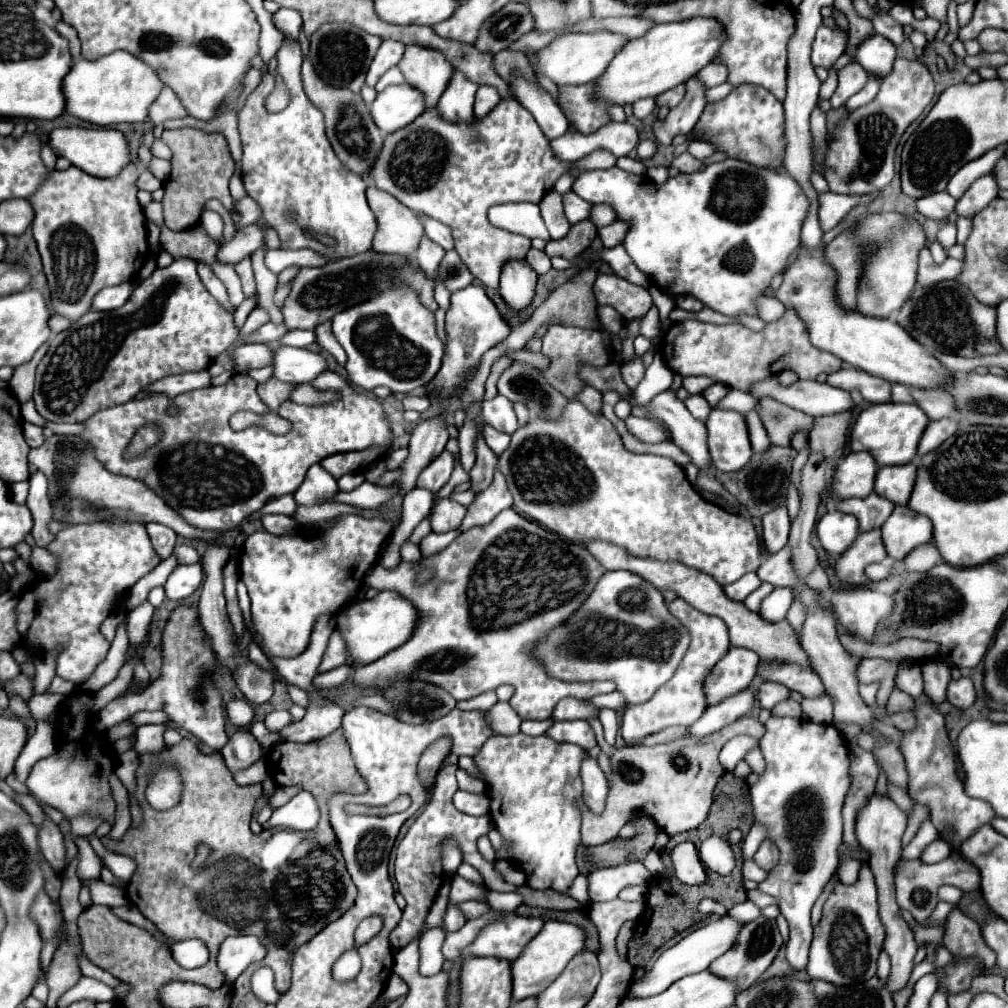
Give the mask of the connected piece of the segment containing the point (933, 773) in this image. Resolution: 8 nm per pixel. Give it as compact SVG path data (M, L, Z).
M923 700L915 704L913 714L917 720L915 728L907 730L899 740L909 772L909 792L915 802L927 804L931 808L931 822L935 824L937 830L943 830L947 824L951 824L953 844L957 846L967 836L971 836L981 824L989 824L989 820L995 814L991 812L991 806L987 802L969 798L965 794L961 778L957 776L955 754L945 732L945 720L943 714L937 710L937 706L931 700Z

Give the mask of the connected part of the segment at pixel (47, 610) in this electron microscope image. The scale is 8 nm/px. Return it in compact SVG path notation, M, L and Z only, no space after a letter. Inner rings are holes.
M129 522L67 526L57 532L49 552L59 556L57 574L39 580L33 590L23 594L17 606L17 626L29 646L39 652L63 646L65 650L57 658L57 674L79 686L91 678L109 652L111 644L99 632L101 622L113 614L117 600L163 560L155 556L143 524Z

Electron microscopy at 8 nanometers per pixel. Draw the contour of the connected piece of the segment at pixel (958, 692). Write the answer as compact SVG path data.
M971 678L951 680L949 688L947 688L947 700L959 710L969 708L977 700L977 692L975 692L975 686L973 686Z

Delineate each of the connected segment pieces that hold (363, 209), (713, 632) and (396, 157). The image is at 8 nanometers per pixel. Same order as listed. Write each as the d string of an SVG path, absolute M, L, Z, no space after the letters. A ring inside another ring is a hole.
M283 40L281 50L277 52L277 70L283 76L283 84L289 92L289 104L281 112L269 112L265 108L265 98L273 92L275 80L271 74L267 74L261 84L255 88L255 92L247 98L245 108L238 117L238 128L243 142L243 184L247 194L261 206L263 218L279 232L281 248L283 250L299 250L299 248L311 248L315 252L321 252L329 260L341 260L355 256L359 252L365 252L371 248L371 240L375 234L375 216L365 202L365 180L361 176L355 176L333 152L327 136L325 136L325 124L323 114L307 100L307 94L303 92L303 80L301 80L301 48L299 42ZM293 212L295 220L289 222L283 214ZM313 234L327 234L337 240L335 248L325 248L319 240L311 238Z
M681 598L673 600L669 604L671 614L691 632L691 644L687 654L683 656L679 668L675 670L673 678L669 682L665 682L651 700L643 702L643 704L627 704L625 712L623 712L623 720L621 720L621 736L625 742L643 738L647 734L659 732L663 728L669 726L691 726L695 724L695 720L699 720L699 716L703 716L703 712L707 710L707 696L703 692L703 684L707 674L711 672L711 668L715 668L715 664L727 654L729 650L729 634L727 634L727 626L723 624L723 620L715 618L715 616L707 616L697 612L695 608L689 608L687 602L683 602Z
M501 100L499 106L483 120L477 120L473 128L445 122L437 110L421 114L409 126L385 138L381 156L371 170L371 178L379 190L389 192L415 214L425 214L447 224L453 230L455 250L471 274L485 286L497 288L501 266L511 258L525 258L531 248L531 240L491 226L487 210L505 202L541 202L541 198L555 186L557 178L567 172L569 166L571 164L565 164L555 156L535 118L517 100Z

